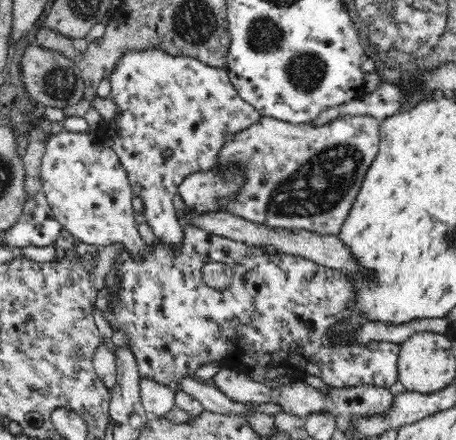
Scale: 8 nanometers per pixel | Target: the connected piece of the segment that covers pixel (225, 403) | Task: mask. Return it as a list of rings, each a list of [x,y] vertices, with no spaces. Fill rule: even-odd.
[[[184,377],[178,382],[182,385],[183,391],[197,399],[208,412],[240,416],[246,422],[254,412],[257,412],[255,407],[258,404],[234,401],[224,395],[224,392],[220,392],[218,388],[195,381],[194,377]]]

